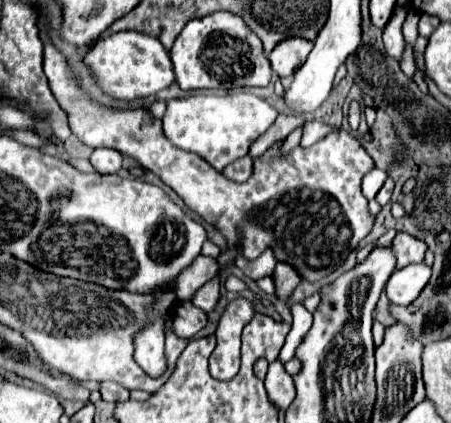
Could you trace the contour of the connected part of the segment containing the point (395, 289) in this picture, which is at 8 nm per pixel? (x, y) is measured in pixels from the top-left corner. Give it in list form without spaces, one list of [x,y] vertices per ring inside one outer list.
[[[413,264],[395,270],[385,286],[387,298],[399,306],[411,304],[419,296],[421,288],[429,282],[429,276],[431,276],[431,268],[425,264]]]

